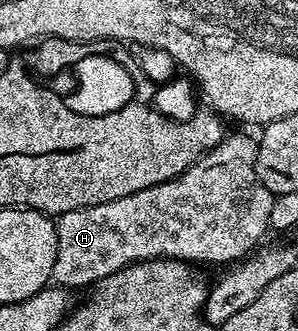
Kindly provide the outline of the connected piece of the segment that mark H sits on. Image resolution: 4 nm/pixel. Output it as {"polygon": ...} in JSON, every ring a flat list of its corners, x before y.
{"polygon":[[226,135,174,180,127,194,127,198,60,213,55,220,57,253,52,283,66,290,88,289,138,260,202,260,223,266,240,262,270,231,274,199,257,176,254,137]]}

